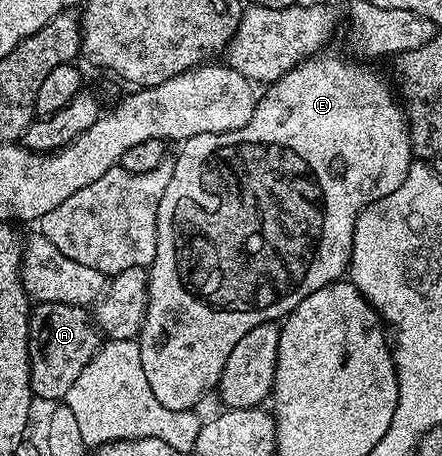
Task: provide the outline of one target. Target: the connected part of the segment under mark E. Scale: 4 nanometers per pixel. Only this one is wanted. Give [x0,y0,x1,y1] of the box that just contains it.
[138,56,414,410]

